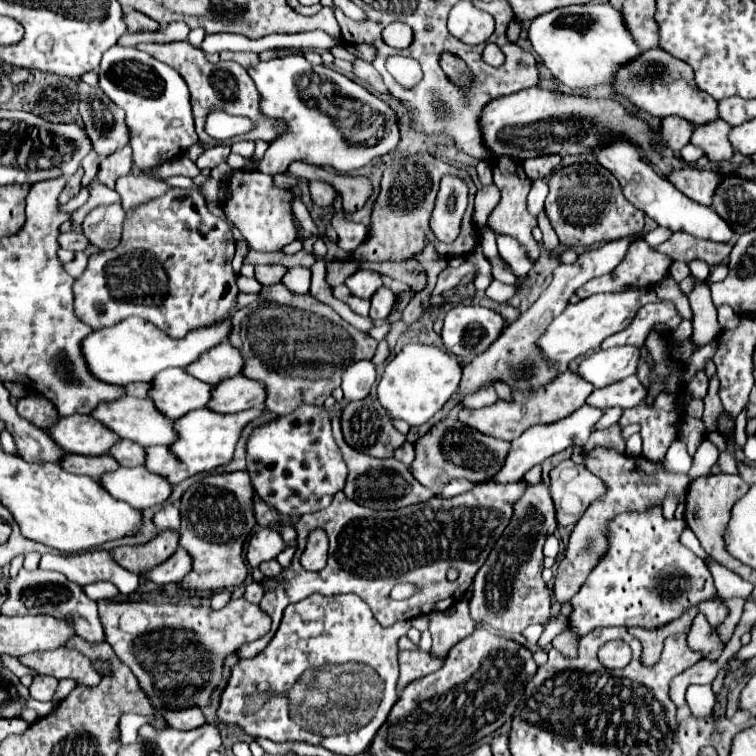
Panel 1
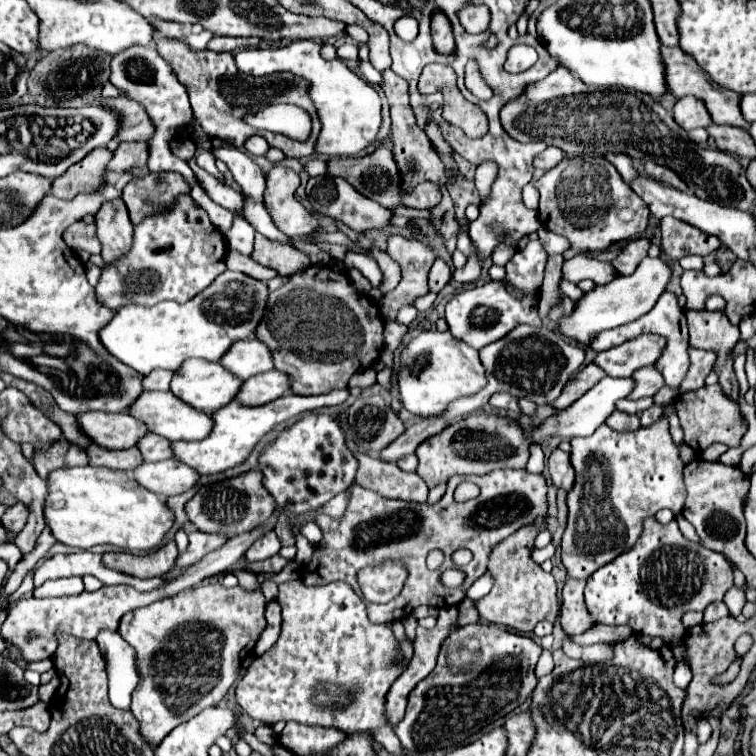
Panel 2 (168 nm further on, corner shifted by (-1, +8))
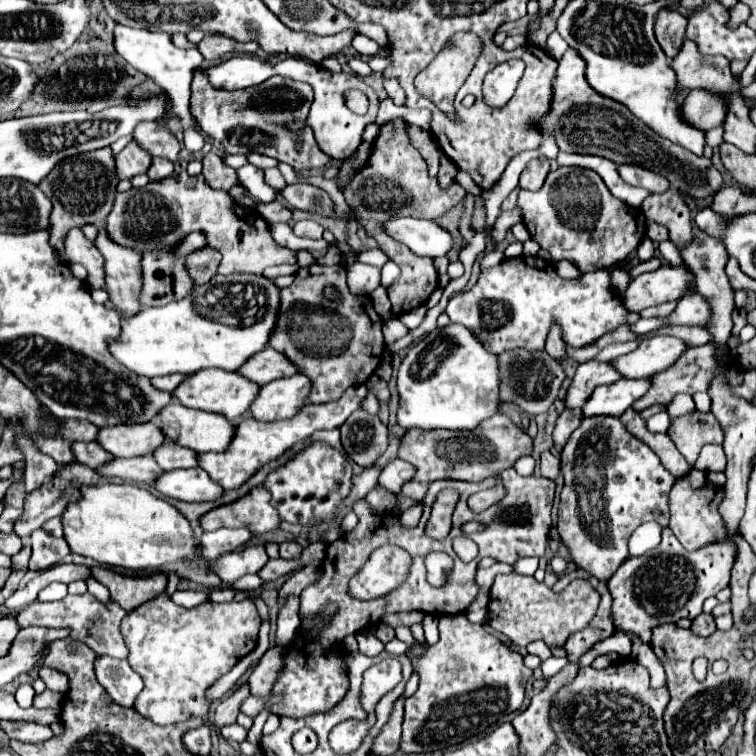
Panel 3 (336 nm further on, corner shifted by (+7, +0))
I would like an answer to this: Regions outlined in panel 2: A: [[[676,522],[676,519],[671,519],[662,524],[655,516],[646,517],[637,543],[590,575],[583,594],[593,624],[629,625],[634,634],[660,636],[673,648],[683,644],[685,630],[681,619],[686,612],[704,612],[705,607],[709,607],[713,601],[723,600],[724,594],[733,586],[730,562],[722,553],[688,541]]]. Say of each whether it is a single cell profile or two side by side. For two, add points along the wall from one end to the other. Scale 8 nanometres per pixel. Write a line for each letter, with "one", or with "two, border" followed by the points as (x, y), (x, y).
A: one

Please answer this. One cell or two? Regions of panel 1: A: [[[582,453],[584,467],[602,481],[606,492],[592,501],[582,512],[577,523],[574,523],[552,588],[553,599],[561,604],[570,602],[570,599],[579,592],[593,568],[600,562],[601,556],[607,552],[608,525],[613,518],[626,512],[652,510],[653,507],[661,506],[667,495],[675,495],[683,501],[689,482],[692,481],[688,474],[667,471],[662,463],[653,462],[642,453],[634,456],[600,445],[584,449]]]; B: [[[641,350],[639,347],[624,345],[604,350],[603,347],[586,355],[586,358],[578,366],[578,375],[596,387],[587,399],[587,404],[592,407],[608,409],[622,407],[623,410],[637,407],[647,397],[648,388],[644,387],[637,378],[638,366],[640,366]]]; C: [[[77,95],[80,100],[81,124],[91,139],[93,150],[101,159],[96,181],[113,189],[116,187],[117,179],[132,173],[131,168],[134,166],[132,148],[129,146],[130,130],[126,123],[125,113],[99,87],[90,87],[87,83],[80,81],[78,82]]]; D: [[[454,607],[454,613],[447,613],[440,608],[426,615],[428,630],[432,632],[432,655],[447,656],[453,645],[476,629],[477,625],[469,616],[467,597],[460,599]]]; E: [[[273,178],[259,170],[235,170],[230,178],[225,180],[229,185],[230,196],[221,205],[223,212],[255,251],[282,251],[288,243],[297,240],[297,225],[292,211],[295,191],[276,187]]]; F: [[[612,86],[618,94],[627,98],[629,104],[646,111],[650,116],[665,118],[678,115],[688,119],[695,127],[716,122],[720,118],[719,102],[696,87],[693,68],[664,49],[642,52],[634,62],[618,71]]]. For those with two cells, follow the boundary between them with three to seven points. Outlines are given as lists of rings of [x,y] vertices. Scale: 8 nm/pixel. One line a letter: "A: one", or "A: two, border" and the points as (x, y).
A: one
B: two, border (636, 374), (630, 374), (620, 381), (596, 388)
C: two, border (128, 145), (120, 147), (101, 159)
D: one
E: one
F: one

